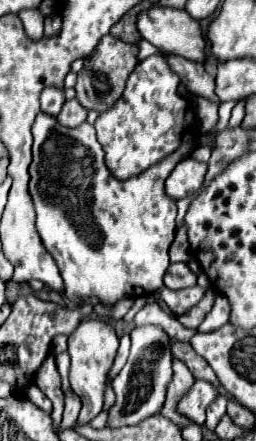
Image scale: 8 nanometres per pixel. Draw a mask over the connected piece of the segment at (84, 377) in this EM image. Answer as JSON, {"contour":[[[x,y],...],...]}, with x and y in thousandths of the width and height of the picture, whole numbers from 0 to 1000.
{"contour":[[[395,723],[324,728],[309,737],[309,746],[293,746],[270,760],[270,805],[277,805],[270,868],[277,868],[277,882],[324,909],[324,927],[309,937],[301,959],[348,959],[402,927],[426,837],[441,828],[441,814],[449,814],[449,800],[457,800],[457,782],[465,782],[465,773],[457,773],[441,737],[418,732],[418,728],[395,728]]]}

